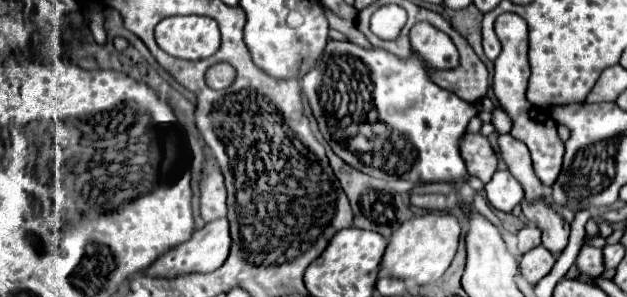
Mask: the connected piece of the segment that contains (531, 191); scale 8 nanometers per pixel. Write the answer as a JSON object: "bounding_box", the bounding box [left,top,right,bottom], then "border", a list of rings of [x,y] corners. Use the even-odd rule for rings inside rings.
{"bounding_box":[497,134,573,222],"border":[[[499,134],[497,138],[499,150],[501,150],[501,158],[505,160],[509,172],[521,182],[521,186],[525,188],[525,198],[533,200],[537,196],[545,196],[545,200],[559,212],[563,214],[563,218],[567,222],[573,220],[573,210],[565,208],[565,206],[557,206],[551,200],[551,188],[545,188],[539,178],[533,174],[533,166],[531,166],[531,156],[527,146],[523,146],[523,142],[519,142],[517,138],[511,138],[511,134]]]}

